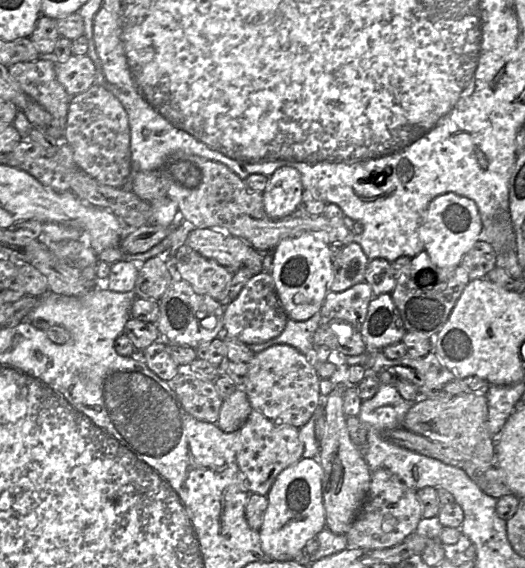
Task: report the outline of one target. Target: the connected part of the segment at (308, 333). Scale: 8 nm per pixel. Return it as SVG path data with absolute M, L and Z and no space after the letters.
M316 313L305 321L294 321L288 318L282 333L277 337L258 344L250 344L253 353L258 354L274 345L287 344L297 349L302 354L315 348L313 343L314 333L320 325L320 314Z

